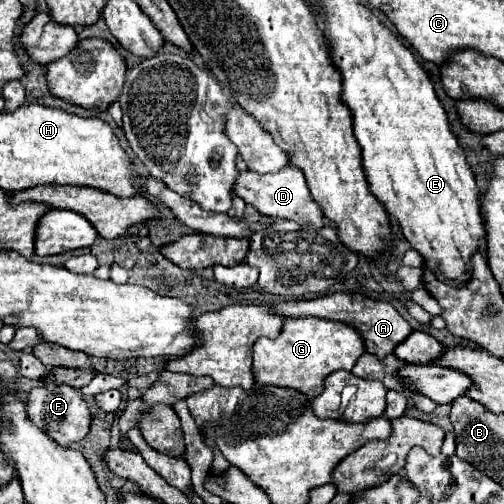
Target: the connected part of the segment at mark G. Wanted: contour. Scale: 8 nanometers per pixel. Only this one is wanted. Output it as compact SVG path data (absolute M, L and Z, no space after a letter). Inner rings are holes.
M285 318L285 326L279 334L279 338L259 338L253 346L253 372L259 384L273 384L273 386L293 386L307 394L309 398L315 398L325 388L325 378L331 372L337 370L351 370L355 360L365 352L363 338L359 332L355 332L353 326L345 322L335 320L323 320L323 318Z

